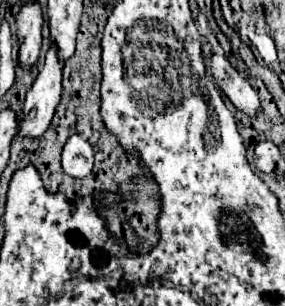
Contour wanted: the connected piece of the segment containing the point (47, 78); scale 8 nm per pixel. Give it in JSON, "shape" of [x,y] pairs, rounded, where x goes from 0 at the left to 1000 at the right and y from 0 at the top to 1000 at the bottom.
{"shape":[[[196,147],[168,160],[154,225],[133,239],[126,265],[91,304],[77,350],[77,395],[63,428],[84,448],[140,448],[168,422],[189,356],[211,337],[218,304],[218,212],[196,180]]]}

